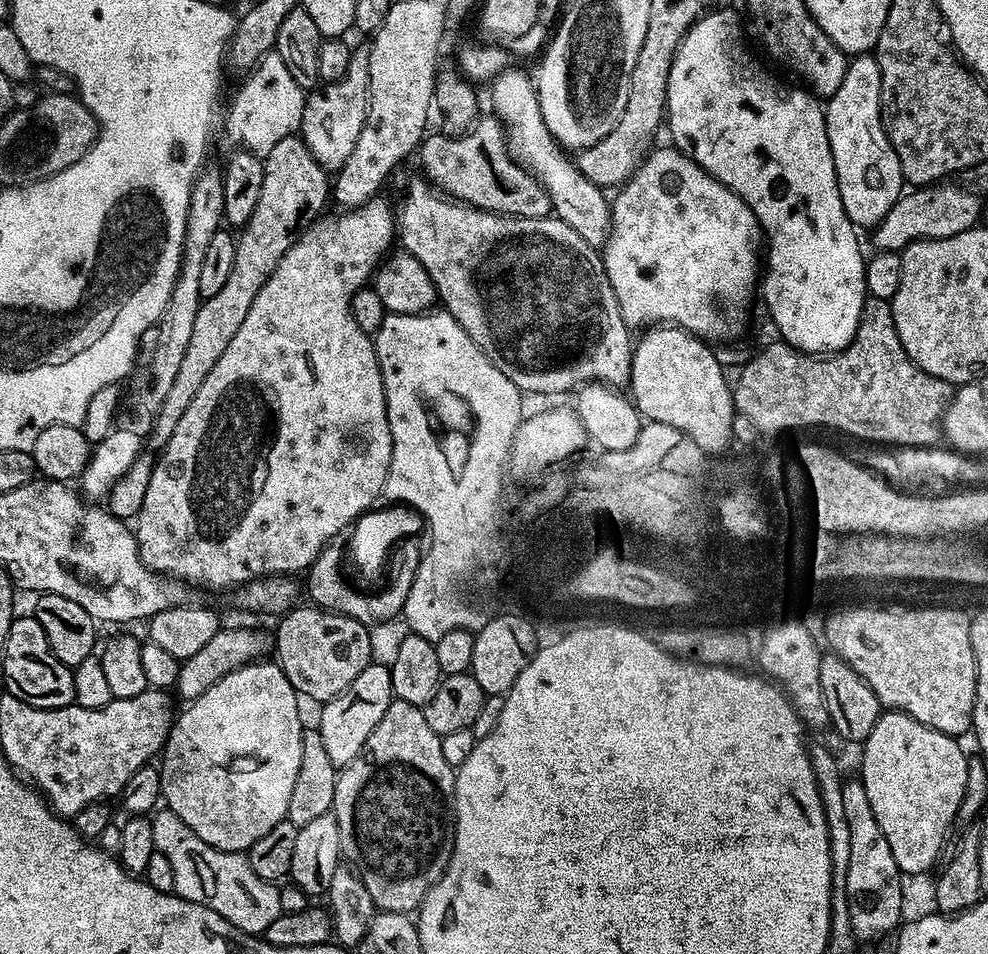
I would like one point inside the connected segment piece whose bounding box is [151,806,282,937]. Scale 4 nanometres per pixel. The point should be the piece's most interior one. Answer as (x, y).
(224, 882)

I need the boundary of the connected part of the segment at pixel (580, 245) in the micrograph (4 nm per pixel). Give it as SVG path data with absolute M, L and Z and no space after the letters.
M427 179L412 180L395 213L398 244L430 274L443 311L449 312L474 342L518 386L521 393L556 396L581 384L599 382L623 389L632 369L633 337L624 323L601 253L591 248L566 222L551 215L538 218L503 216L461 204L431 187Z

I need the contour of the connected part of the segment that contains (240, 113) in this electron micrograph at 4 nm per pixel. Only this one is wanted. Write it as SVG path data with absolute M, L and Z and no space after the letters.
M275 50L267 52L260 60L259 64L243 77L244 85L236 92L236 97L232 100L232 109L228 112L228 128L232 131L232 136L236 140L241 140L243 147L261 158L270 154L282 138L297 135L302 122L302 110L304 109L305 89L294 82L294 77L290 75L290 70L286 70L286 62Z

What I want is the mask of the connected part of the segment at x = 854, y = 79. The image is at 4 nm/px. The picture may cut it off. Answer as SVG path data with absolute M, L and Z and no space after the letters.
M865 54L853 56L848 61L846 78L842 78L842 86L834 95L827 97L824 117L826 118L826 134L830 138L830 154L834 154L834 174L838 178L838 194L842 194L842 206L857 229L875 229L876 225L890 214L894 202L898 202L906 188L902 174L902 166L898 162L898 154L894 154L894 146L890 146L890 138L880 121L880 95L882 94L882 74L878 70L875 55Z

